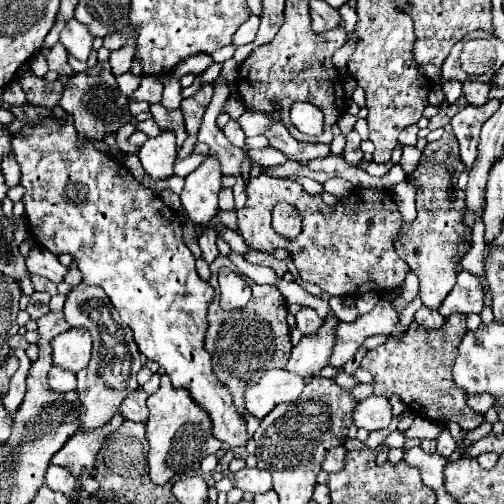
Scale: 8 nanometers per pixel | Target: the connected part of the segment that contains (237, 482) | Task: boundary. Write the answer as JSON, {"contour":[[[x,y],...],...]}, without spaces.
{"contour":[[[243,468],[235,474],[225,476],[223,480],[219,480],[219,484],[215,484],[215,488],[219,492],[229,492],[231,488],[239,488],[243,492],[251,492],[251,494],[263,494],[267,490],[273,488],[271,484],[271,474],[267,470],[259,470],[259,468]]]}

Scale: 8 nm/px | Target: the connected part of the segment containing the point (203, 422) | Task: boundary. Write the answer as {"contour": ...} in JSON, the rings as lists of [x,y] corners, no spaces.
{"contour":[[[167,374],[161,376],[159,390],[147,400],[149,420],[147,420],[147,442],[149,442],[149,476],[151,482],[161,486],[175,476],[183,476],[197,470],[201,460],[215,454],[222,443],[211,438],[211,420],[205,410],[201,410],[189,396],[187,390],[177,390],[171,386]]]}

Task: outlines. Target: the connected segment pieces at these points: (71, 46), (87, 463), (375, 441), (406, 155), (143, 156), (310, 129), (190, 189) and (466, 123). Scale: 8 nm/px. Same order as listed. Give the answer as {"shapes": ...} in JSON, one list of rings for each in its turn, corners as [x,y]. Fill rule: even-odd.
{"shapes":[[[[75,18],[69,20],[61,32],[61,40],[59,40],[67,52],[71,56],[75,56],[77,60],[87,60],[91,46],[93,46],[93,36],[89,34],[87,26],[79,24]]],[[[119,412],[111,418],[111,424],[99,428],[99,430],[89,430],[89,432],[77,432],[55,456],[53,456],[53,464],[59,464],[63,468],[67,468],[76,478],[77,485],[75,488],[75,496],[71,498],[71,502],[79,502],[79,492],[81,492],[80,478],[82,476],[95,476],[95,456],[101,448],[101,444],[105,442],[105,438],[115,432],[121,426],[121,416]]],[[[393,417],[392,423],[387,428],[370,432],[365,444],[371,449],[376,448],[387,436],[397,430],[398,422],[399,417]]],[[[405,146],[403,148],[403,156],[401,156],[401,162],[399,164],[403,166],[403,170],[405,170],[407,176],[417,168],[419,158],[421,158],[421,152],[415,146]]],[[[163,132],[157,138],[149,138],[139,152],[139,160],[153,180],[171,178],[175,174],[173,170],[175,158],[177,158],[177,146],[175,136],[171,132]]],[[[295,102],[291,106],[291,122],[303,134],[319,136],[323,132],[323,112],[309,102]]],[[[213,156],[185,178],[181,192],[181,206],[193,224],[207,224],[217,212],[217,194],[221,190],[221,170]]],[[[492,99],[483,106],[465,106],[461,112],[457,112],[451,118],[453,132],[461,146],[461,160],[465,162],[467,170],[475,162],[479,130],[483,126],[483,122],[487,122],[487,118],[491,118],[491,114],[495,114],[497,108],[499,108],[499,100]]]]}

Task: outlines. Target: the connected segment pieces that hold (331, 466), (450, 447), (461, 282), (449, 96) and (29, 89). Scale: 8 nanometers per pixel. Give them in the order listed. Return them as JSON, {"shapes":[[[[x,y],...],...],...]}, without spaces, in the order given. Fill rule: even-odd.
{"shapes":[[[[337,446],[337,448],[331,448],[323,460],[323,470],[325,472],[339,472],[343,470],[343,464],[345,464],[345,446]]],[[[443,426],[443,432],[441,432],[441,436],[437,438],[437,452],[439,452],[441,456],[451,456],[451,454],[455,452],[455,448],[457,448],[457,442],[455,442],[453,436],[449,434],[447,426]]],[[[461,270],[457,276],[457,284],[447,296],[447,300],[441,304],[439,314],[447,318],[453,312],[479,314],[481,310],[483,310],[483,286],[477,276],[473,276],[467,270]]],[[[447,80],[443,84],[443,92],[445,92],[445,100],[447,102],[455,102],[461,96],[461,82],[457,80]]],[[[29,72],[19,80],[19,84],[21,84],[21,88],[27,94],[27,100],[31,104],[43,106],[49,110],[59,106],[59,94],[63,92],[61,82],[45,82],[43,78],[37,78]]]]}

